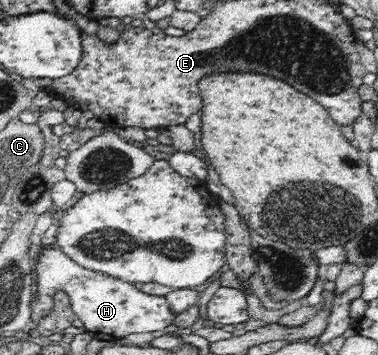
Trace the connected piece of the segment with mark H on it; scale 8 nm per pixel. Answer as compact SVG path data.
M56 244L45 247L40 253L33 267L37 276L37 295L30 301L30 319L36 324L52 313L53 299L58 292L65 292L69 296L75 316L83 322L86 332L92 332L95 338L121 339L131 333L163 330L174 323L176 314L169 307L165 296L148 295L124 280L84 269Z

